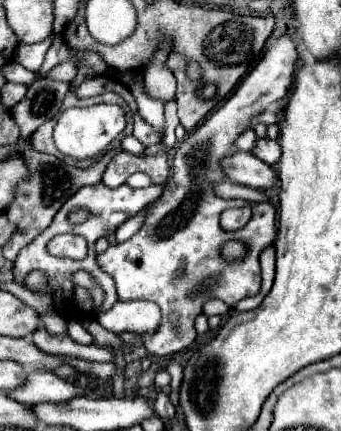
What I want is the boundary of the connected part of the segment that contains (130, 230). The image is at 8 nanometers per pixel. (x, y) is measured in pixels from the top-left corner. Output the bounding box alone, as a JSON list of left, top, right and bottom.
[116,212,144,242]

